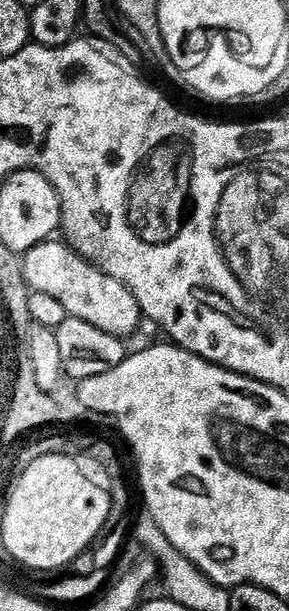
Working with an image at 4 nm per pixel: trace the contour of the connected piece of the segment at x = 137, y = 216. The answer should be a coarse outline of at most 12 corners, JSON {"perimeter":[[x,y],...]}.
{"perimeter":[[164,138],[133,164],[122,218],[138,244],[182,242],[194,166]]}

